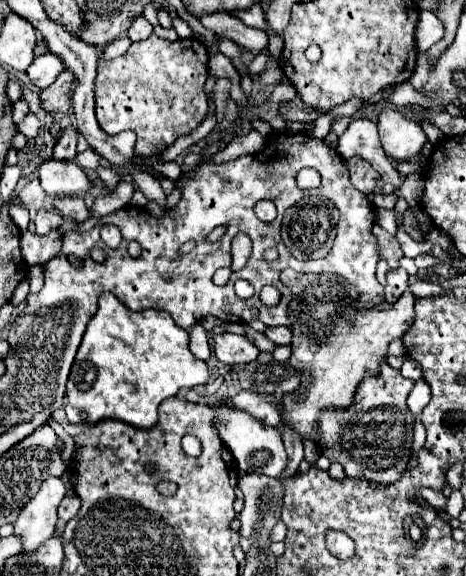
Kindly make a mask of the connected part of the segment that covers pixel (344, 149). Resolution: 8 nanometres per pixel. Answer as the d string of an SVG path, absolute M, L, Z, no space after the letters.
M368 118L354 120L348 126L348 130L338 138L336 150L346 160L352 156L360 156L360 158L368 160L374 166L374 170L378 170L382 176L388 176L388 182L394 186L394 190L398 190L402 186L400 174L390 164L388 156L384 154L384 150L380 146L376 124L370 122Z

